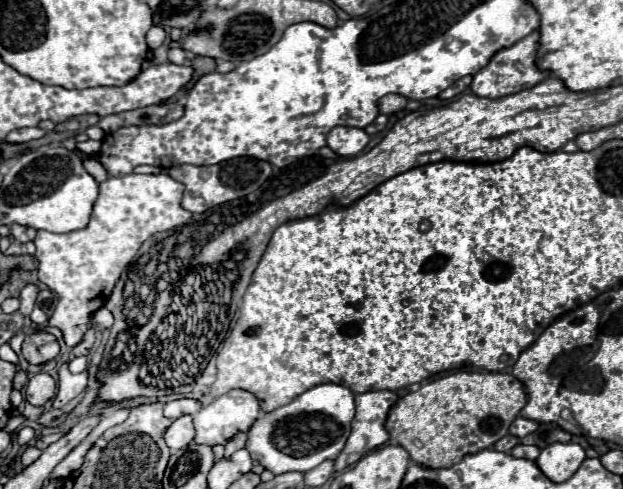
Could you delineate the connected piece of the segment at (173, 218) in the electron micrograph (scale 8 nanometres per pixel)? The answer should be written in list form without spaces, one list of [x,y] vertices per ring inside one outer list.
[[[160,172],[160,174],[128,174],[128,176],[120,176],[120,178],[110,176],[108,180],[104,180],[100,184],[100,194],[98,194],[98,200],[94,202],[90,224],[84,230],[76,230],[70,234],[52,234],[52,232],[40,230],[36,234],[34,244],[36,244],[36,258],[38,258],[38,278],[60,298],[48,324],[60,328],[68,348],[74,348],[76,344],[82,342],[84,334],[90,328],[90,316],[106,304],[120,274],[126,270],[130,260],[134,260],[142,242],[158,232],[174,230],[174,228],[190,222],[192,214],[180,206],[182,192],[184,192],[184,186],[164,172]]]

